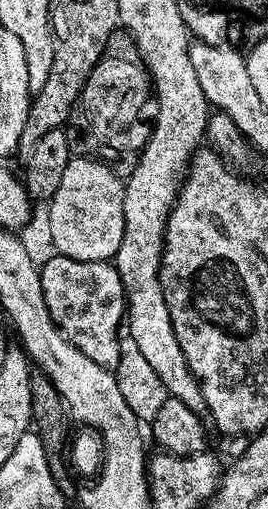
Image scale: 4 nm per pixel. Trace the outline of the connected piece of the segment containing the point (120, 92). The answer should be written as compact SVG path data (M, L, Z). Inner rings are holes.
M103 55L97 60L97 64L93 68L93 72L89 72L89 76L85 80L84 87L81 88L80 95L77 96L76 102L72 106L71 114L75 117L75 122L79 128L83 128L87 134L81 134L79 138L79 148L81 148L81 156L87 156L87 148L93 148L93 140L101 140L105 144L117 146L117 148L131 148L133 156L133 148L142 150L147 139L151 136L151 126L146 121L133 122L137 110L148 109L147 103L153 94L153 79L149 74L143 78L143 71L147 69L146 63L141 66L135 66L135 70L139 70L139 74L119 74L119 66L127 66L127 62L119 62L119 58L104 58Z

